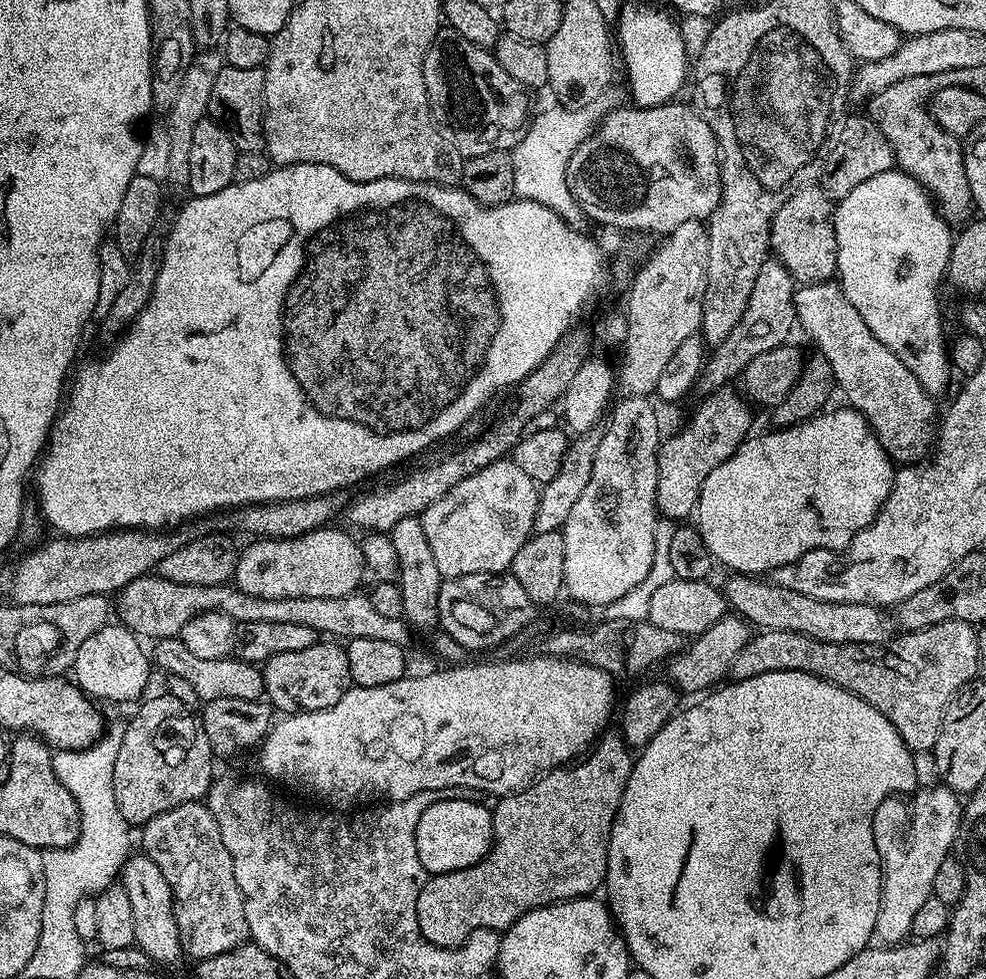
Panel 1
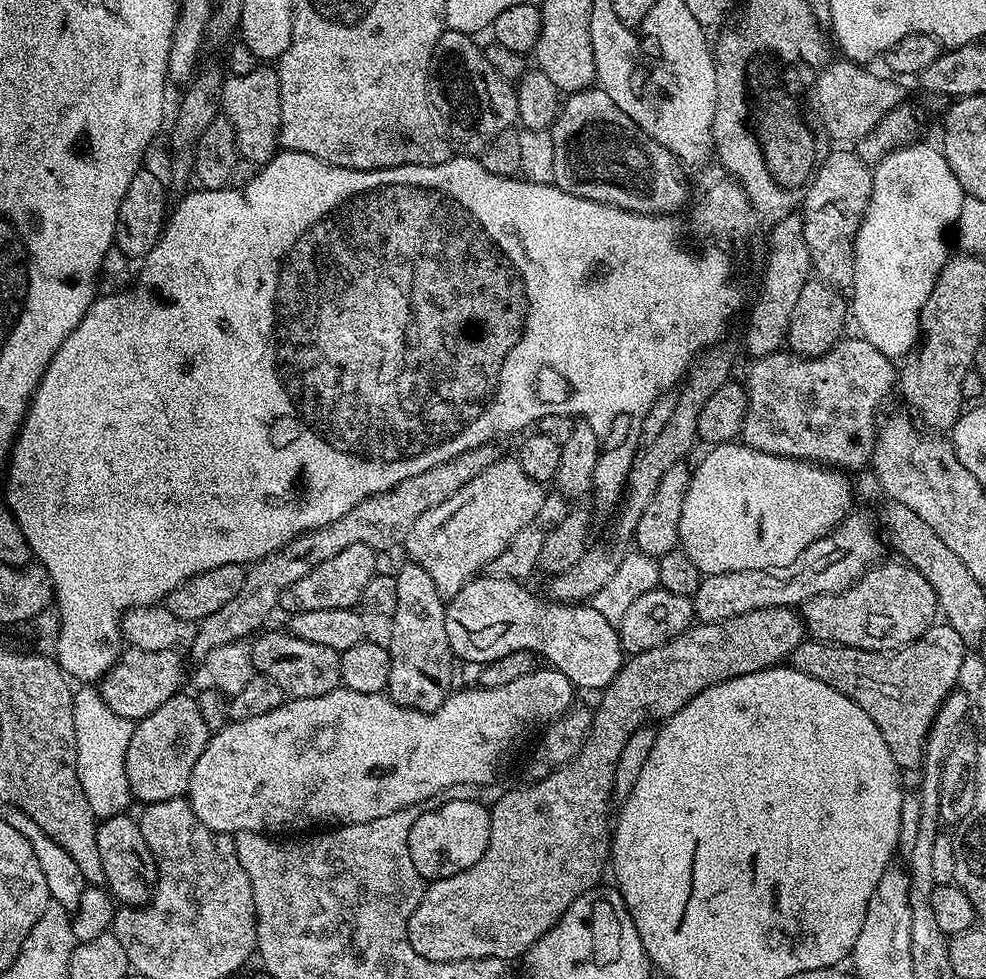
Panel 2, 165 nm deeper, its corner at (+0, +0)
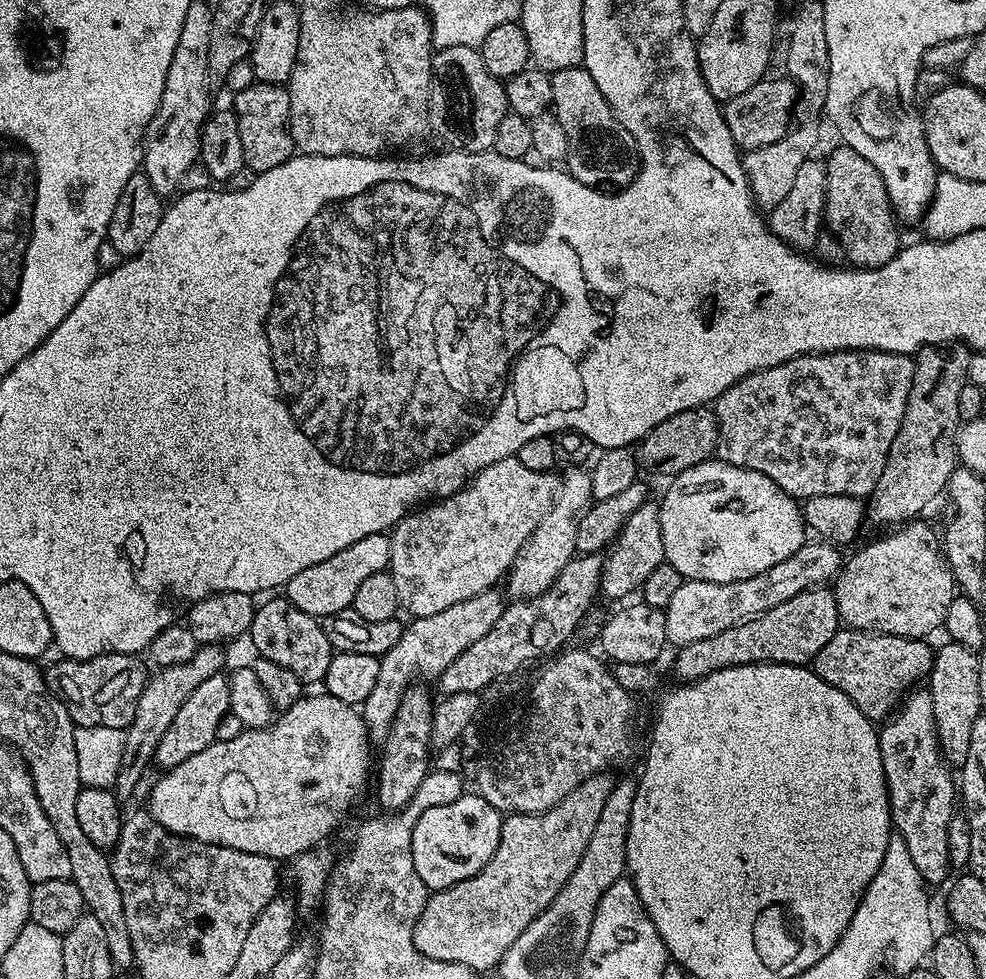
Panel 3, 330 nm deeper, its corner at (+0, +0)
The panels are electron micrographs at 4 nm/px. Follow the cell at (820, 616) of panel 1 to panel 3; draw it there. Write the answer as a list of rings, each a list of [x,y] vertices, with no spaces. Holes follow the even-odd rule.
[[[908,522],[897,527],[889,536],[872,540],[865,548],[860,548],[852,557],[843,561],[834,577],[834,591],[838,602],[838,614],[843,627],[857,628],[860,632],[875,632],[877,636],[907,636],[928,638],[931,632],[940,632],[944,627],[946,610],[958,595],[956,579],[948,561],[944,558],[941,541],[932,533],[928,524]]]

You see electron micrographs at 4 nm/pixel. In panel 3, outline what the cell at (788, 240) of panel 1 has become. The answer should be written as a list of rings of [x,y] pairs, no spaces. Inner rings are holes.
[[[847,146],[839,147],[840,148],[834,149],[829,156],[826,156],[826,202],[824,203],[824,224],[826,225],[827,231],[832,232],[833,235],[836,236],[838,242],[841,244],[842,250],[844,251],[843,259],[847,261],[851,267],[877,268],[895,258],[897,252],[899,252],[902,247],[900,232],[896,229],[896,227],[898,227],[896,213],[892,210],[890,194],[886,194],[886,182],[882,182],[882,174],[878,174],[878,170],[874,170],[874,166],[870,166],[870,162],[866,162],[866,158],[862,158],[862,154],[858,154],[858,150],[854,150]]]

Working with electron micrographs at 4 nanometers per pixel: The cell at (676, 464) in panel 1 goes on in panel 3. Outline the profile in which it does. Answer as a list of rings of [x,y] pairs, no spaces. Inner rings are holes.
[[[646,502],[630,514],[630,518],[624,521],[620,535],[616,537],[607,553],[604,561],[604,573],[600,579],[600,592],[608,595],[612,600],[620,600],[623,596],[628,596],[632,591],[643,589],[646,578],[650,578],[650,573],[658,570],[658,566],[665,563],[664,547],[662,546],[662,522],[660,521],[660,506],[656,502]]]

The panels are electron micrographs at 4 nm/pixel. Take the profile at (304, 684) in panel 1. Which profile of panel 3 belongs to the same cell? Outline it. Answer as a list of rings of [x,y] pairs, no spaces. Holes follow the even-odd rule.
[[[286,598],[268,600],[257,607],[250,637],[256,647],[255,655],[262,660],[278,662],[278,666],[286,666],[306,686],[319,685],[323,681],[326,670],[330,670],[330,662],[334,649],[330,638],[326,638],[323,623],[317,617],[306,614],[306,610],[298,610]]]

